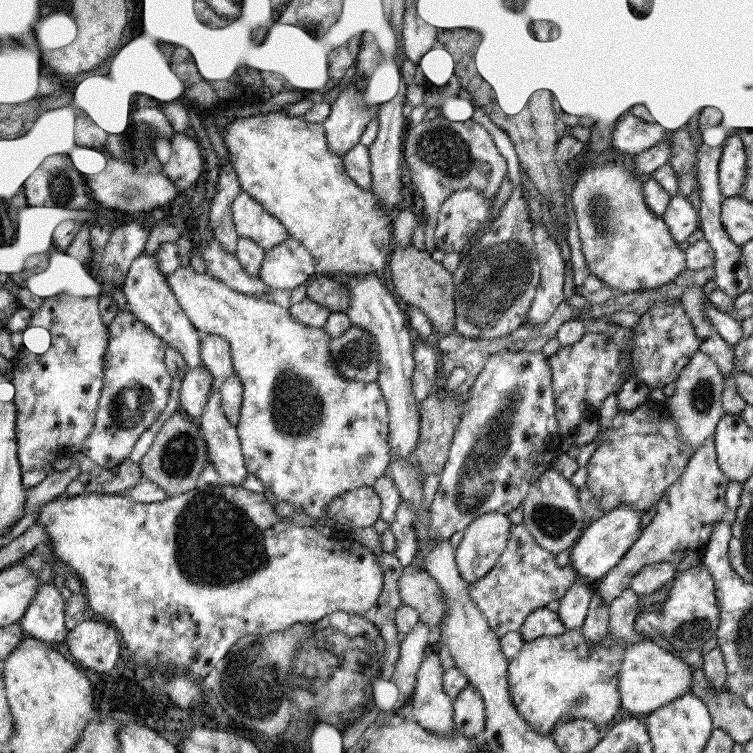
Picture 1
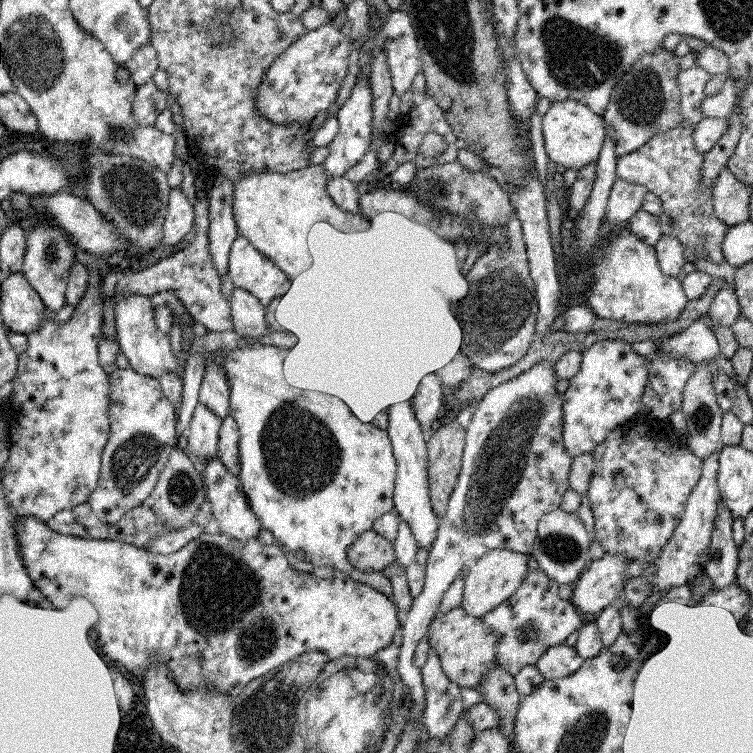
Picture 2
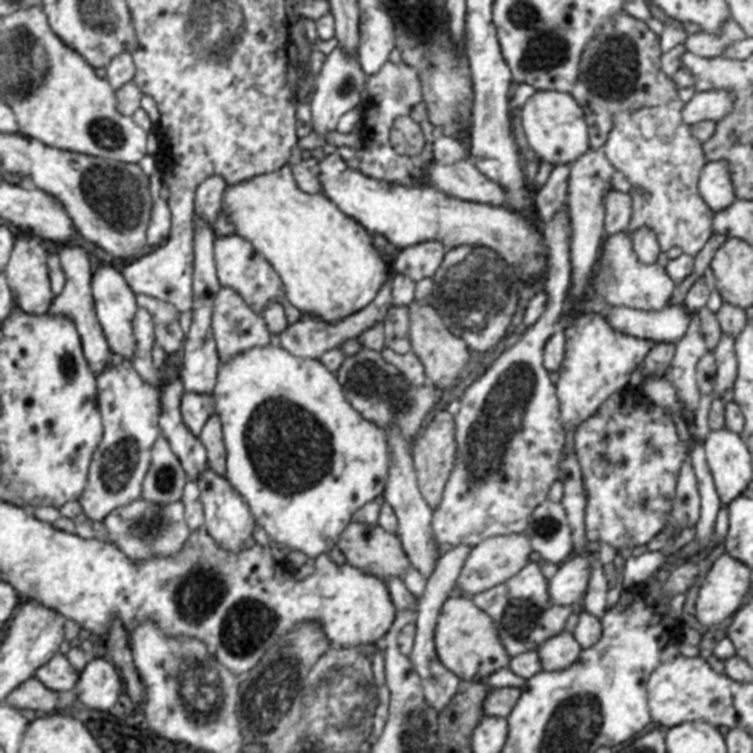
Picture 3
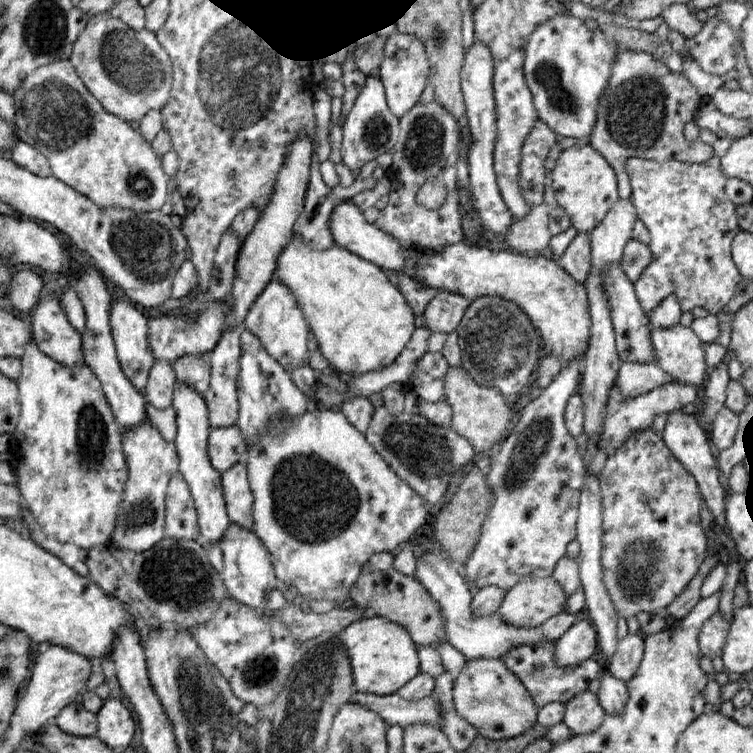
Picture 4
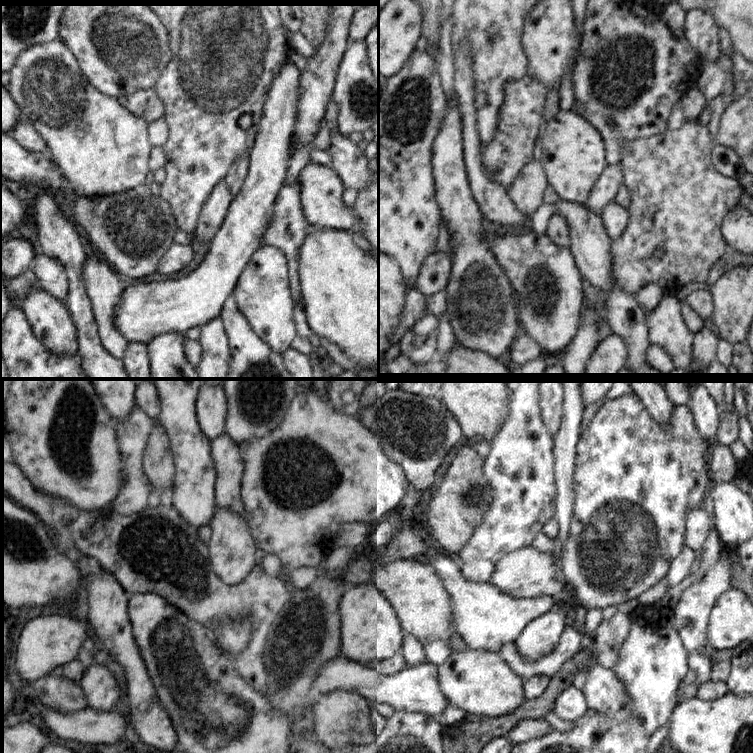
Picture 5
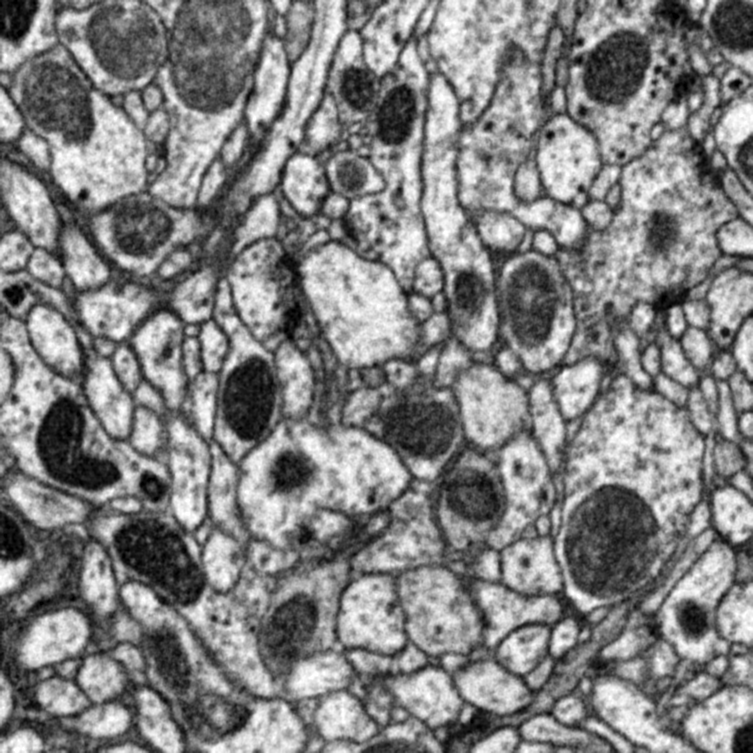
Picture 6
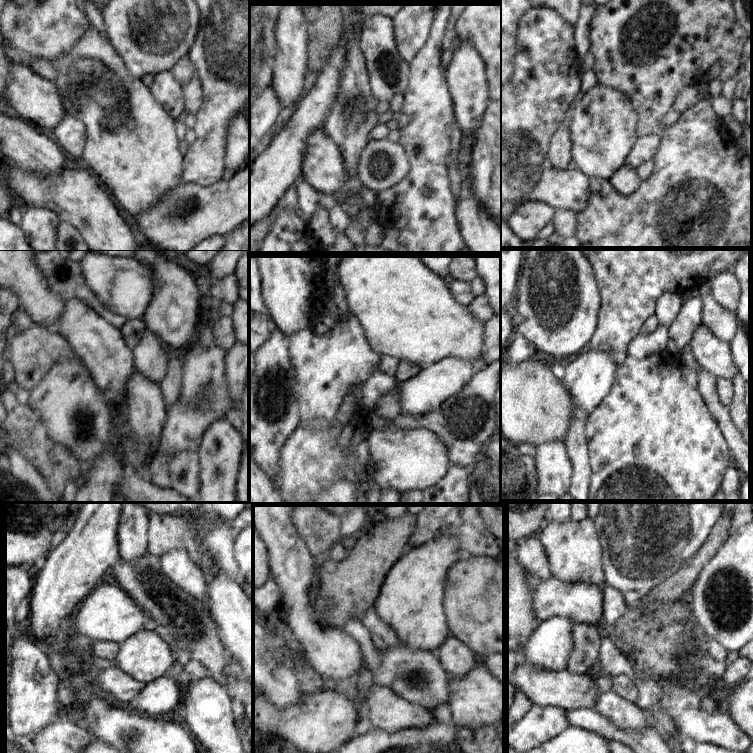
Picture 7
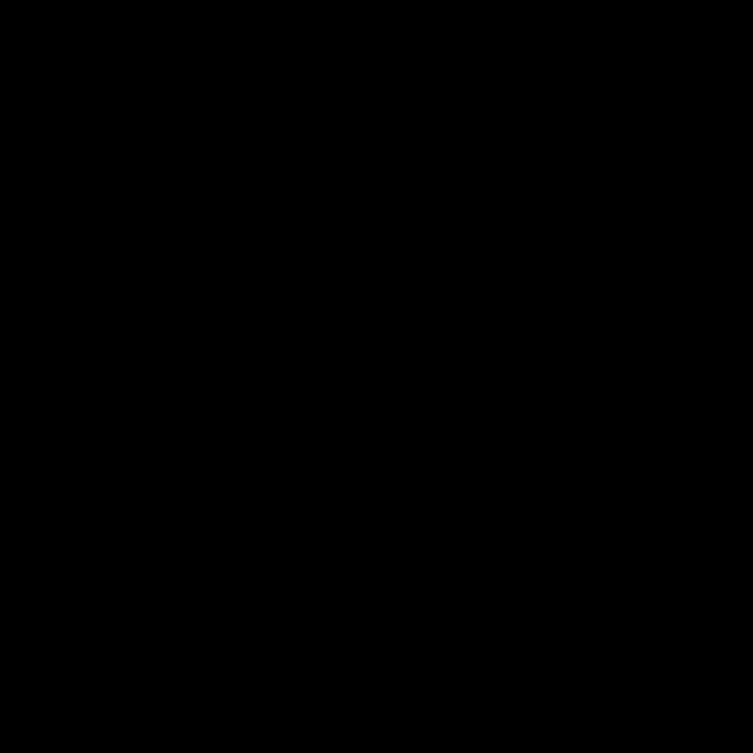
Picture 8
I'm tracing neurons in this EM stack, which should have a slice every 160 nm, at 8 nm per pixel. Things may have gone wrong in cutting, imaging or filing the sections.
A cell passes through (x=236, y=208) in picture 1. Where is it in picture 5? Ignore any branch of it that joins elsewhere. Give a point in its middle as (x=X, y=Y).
(x=263, y=295)

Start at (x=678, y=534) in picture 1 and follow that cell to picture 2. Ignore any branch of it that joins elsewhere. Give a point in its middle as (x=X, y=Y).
(x=682, y=559)

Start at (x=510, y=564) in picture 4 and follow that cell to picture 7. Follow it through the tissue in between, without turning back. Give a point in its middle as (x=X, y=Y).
(x=553, y=462)

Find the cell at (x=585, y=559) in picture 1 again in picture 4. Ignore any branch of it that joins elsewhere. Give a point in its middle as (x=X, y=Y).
(x=578, y=645)

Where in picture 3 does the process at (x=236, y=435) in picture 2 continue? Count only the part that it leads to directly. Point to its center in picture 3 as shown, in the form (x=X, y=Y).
(x=213, y=437)

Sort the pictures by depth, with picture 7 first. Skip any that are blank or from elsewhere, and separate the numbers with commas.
7, 6, 5, 4, 3, 2, 1

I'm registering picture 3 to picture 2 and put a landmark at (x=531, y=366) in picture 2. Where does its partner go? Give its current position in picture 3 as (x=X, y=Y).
(x=518, y=348)

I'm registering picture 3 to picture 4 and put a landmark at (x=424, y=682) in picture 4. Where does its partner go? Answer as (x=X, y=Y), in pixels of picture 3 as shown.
(x=402, y=634)

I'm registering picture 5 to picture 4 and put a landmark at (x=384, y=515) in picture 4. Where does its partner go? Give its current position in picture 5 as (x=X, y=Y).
(x=372, y=485)

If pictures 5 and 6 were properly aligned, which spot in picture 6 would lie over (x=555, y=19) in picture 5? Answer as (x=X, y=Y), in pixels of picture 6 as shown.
(x=552, y=23)

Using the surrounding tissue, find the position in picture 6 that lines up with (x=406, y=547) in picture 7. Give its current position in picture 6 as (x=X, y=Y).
(x=367, y=564)

